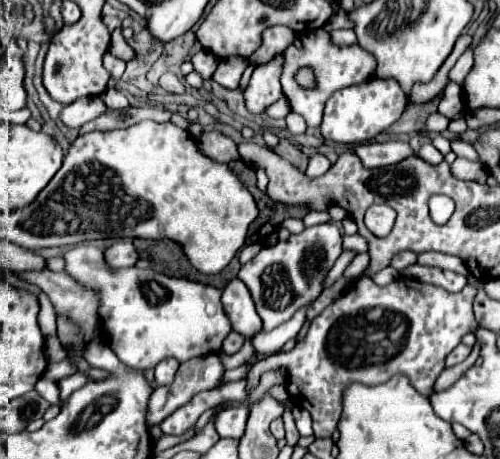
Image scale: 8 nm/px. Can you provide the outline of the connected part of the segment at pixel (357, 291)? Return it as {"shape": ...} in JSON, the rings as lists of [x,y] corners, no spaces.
{"shape":[[[360,278],[310,322],[306,336],[292,350],[270,356],[252,367],[247,375],[248,393],[259,385],[261,375],[269,371],[269,364],[284,364],[290,374],[290,382],[286,384],[290,400],[294,406],[306,408],[310,412],[316,438],[330,438],[336,430],[346,384],[362,382],[374,386],[390,380],[394,374],[406,374],[422,396],[430,396],[434,392],[436,378],[444,370],[444,358],[460,344],[462,336],[472,334],[478,328],[472,314],[474,296],[476,288],[470,284],[466,284],[462,292],[450,294],[444,288],[412,278],[398,278],[388,286],[376,286],[372,278]]]}

